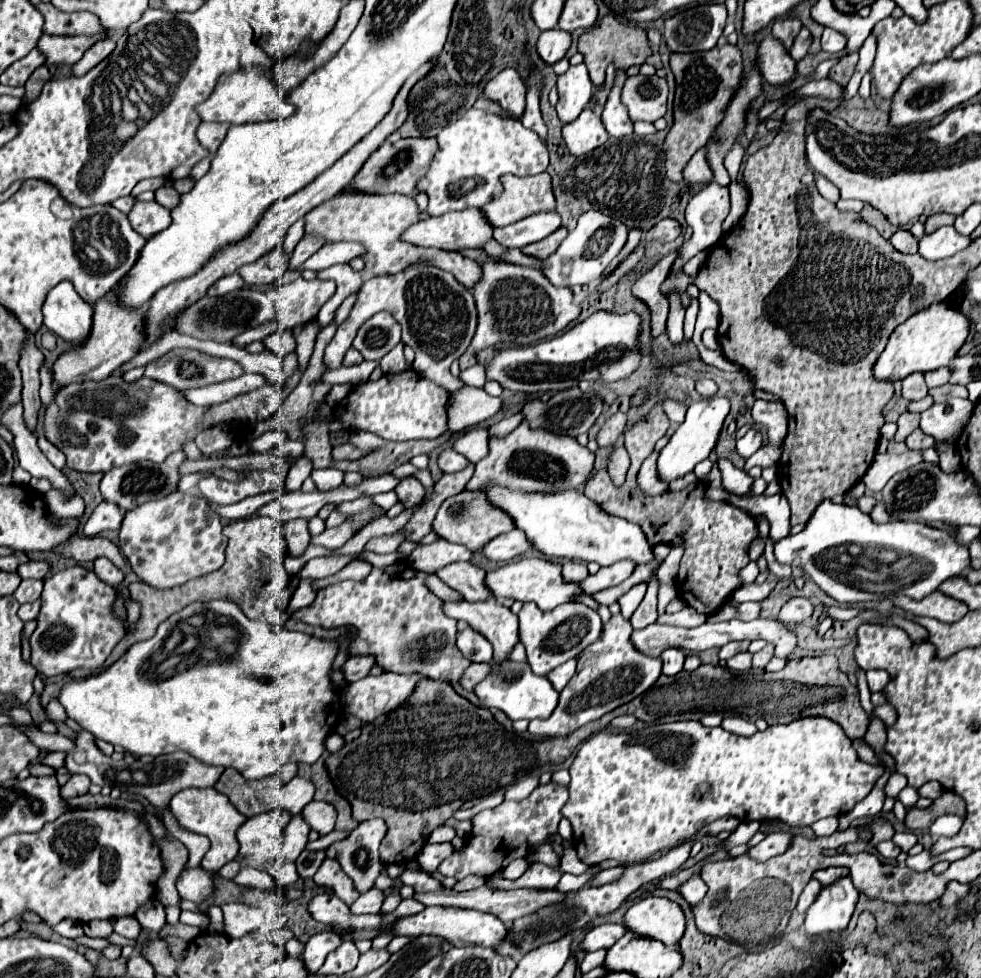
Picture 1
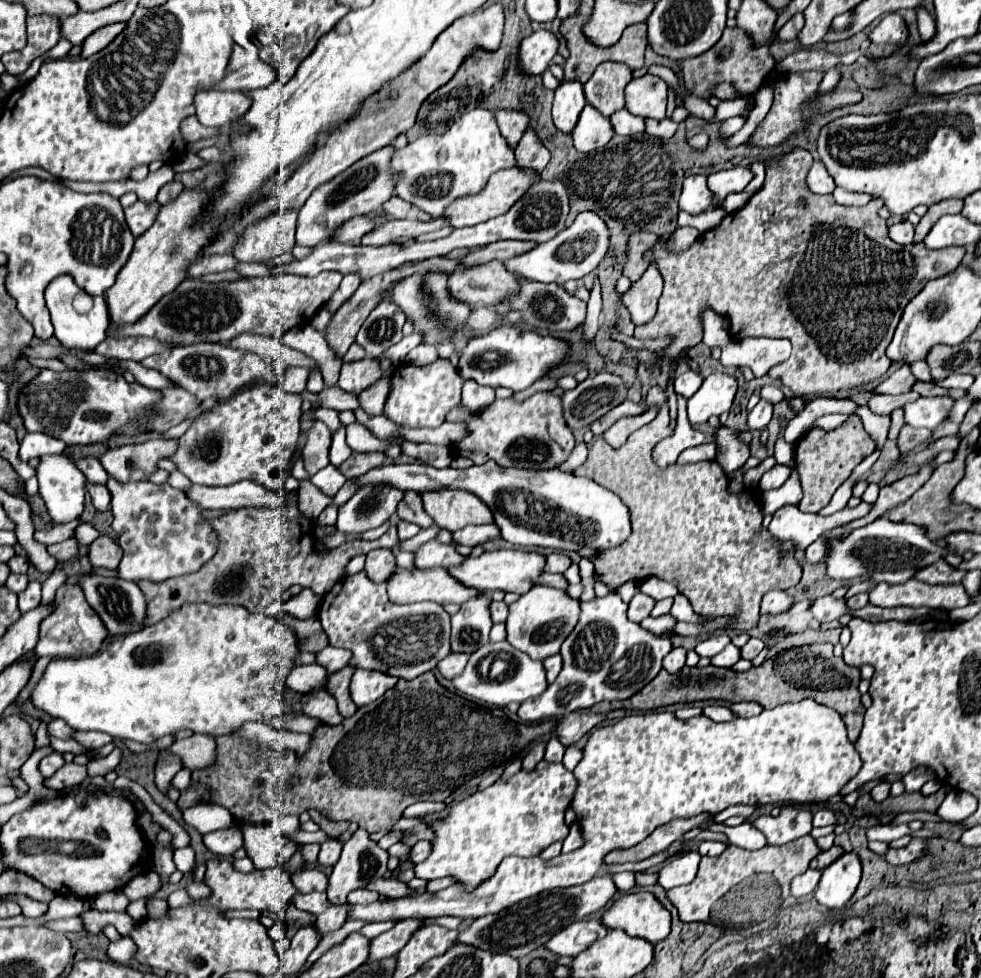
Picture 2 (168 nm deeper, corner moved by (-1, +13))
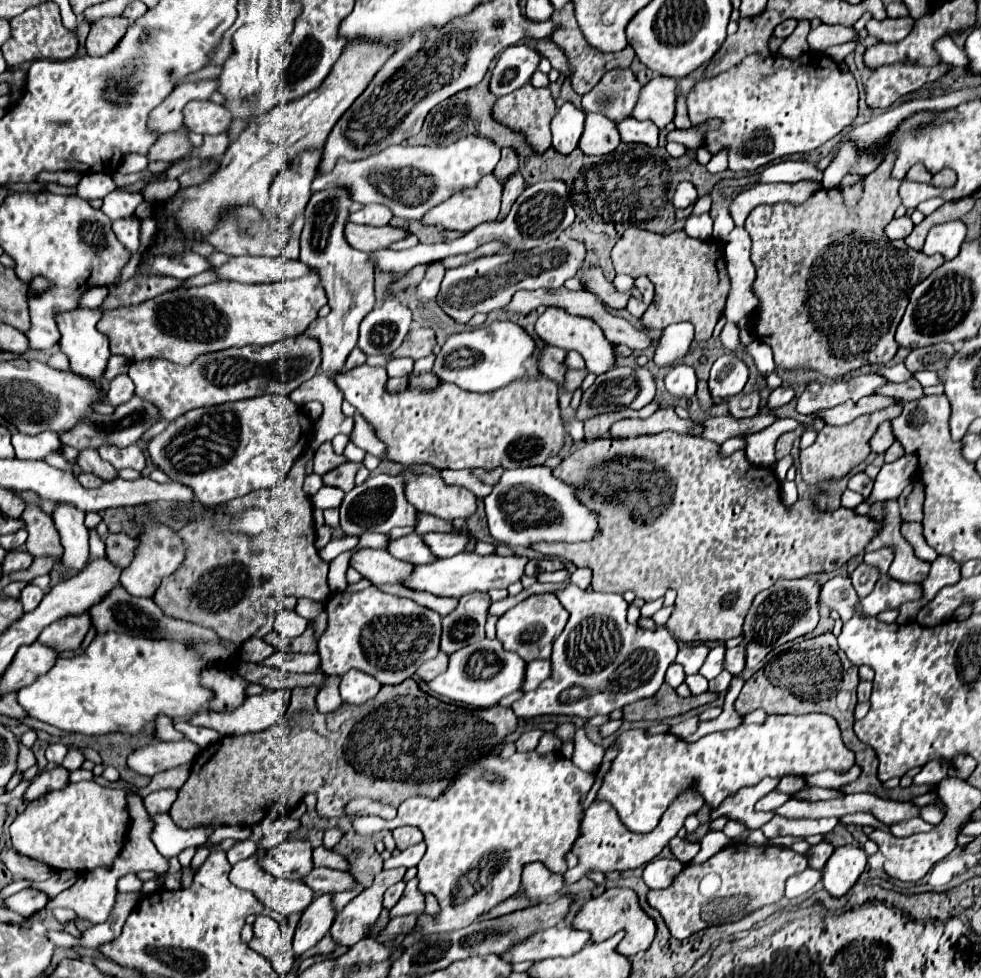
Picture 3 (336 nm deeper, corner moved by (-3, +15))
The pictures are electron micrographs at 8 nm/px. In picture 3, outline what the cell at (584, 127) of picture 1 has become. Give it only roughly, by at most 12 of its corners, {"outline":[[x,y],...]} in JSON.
{"outline":[[586,115],[578,145],[586,155],[608,155],[618,147],[614,121]]}

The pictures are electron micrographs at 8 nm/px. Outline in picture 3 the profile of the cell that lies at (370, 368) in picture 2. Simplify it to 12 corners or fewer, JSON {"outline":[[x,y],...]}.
{"outline":[[332,377],[386,459],[516,469],[558,455],[558,385],[386,391]]}

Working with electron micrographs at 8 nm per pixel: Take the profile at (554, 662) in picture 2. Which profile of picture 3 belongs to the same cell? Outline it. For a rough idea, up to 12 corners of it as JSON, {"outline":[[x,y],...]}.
{"outline":[[550,661],[526,665],[520,691],[536,689],[550,673]]}

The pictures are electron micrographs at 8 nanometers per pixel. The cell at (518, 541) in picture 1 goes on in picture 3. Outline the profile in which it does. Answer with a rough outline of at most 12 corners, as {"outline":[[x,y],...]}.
{"outline":[[424,533],[434,557],[464,551],[466,533]]}

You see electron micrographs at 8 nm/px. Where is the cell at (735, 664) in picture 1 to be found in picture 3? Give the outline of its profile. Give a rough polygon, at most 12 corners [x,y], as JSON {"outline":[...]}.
{"outline":[[714,645],[700,667],[708,681],[722,671],[724,645]]}

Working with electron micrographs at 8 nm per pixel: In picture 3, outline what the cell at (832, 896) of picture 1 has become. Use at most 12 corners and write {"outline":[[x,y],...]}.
{"outline":[[858,845],[836,847],[822,869],[824,889],[846,895],[866,867]]}

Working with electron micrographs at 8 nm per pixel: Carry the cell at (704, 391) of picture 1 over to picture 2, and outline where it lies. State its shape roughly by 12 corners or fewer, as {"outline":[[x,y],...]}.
{"outline":[[686,371],[674,381],[674,391],[692,397],[704,377],[698,371]]}

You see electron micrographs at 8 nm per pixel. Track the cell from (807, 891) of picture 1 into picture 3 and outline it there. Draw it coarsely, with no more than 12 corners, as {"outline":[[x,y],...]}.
{"outline":[[804,869],[786,881],[786,897],[808,893],[818,881],[820,871]]}

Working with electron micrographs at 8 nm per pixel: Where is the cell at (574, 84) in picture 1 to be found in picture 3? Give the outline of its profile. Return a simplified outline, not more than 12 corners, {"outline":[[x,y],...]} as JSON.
{"outline":[[572,103],[552,119],[552,147],[568,155],[578,147],[584,113]]}

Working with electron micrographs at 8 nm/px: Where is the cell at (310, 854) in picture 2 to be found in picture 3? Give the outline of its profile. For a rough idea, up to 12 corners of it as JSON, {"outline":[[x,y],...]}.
{"outline":[[314,849],[314,867],[332,867],[350,873],[344,855],[324,849]]}

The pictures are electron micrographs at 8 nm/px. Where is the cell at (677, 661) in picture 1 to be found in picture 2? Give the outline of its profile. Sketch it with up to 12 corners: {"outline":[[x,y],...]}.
{"outline":[[674,647],[664,657],[664,669],[678,673],[686,663],[686,649]]}

